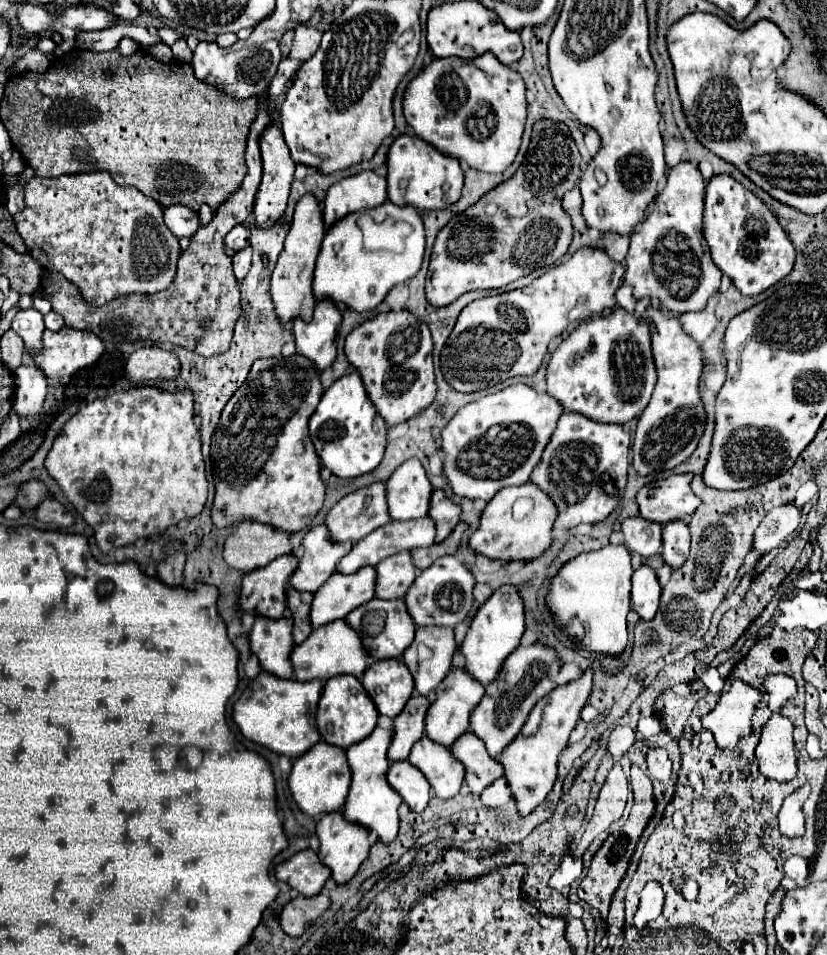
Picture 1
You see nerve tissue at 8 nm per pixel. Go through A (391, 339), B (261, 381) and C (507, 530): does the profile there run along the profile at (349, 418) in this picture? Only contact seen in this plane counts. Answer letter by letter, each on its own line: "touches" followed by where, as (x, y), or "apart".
A: touches (369, 397)
B: touches (309, 433)
C: apart

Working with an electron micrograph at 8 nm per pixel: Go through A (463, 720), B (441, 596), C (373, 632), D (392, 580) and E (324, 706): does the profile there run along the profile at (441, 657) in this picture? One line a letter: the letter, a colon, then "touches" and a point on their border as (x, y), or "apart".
A: touches (442, 680)
B: touches (435, 625)
C: touches (411, 642)
D: apart
E: apart

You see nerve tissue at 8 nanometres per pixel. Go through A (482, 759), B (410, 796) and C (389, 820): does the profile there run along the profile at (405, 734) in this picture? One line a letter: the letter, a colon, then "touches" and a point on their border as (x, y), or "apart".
A: apart
B: touches (399, 761)
C: touches (389, 746)

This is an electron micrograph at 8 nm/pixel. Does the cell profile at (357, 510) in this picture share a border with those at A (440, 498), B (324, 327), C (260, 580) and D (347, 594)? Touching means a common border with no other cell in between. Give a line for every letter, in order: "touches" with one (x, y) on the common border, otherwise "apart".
A: apart
B: apart
C: apart
D: apart

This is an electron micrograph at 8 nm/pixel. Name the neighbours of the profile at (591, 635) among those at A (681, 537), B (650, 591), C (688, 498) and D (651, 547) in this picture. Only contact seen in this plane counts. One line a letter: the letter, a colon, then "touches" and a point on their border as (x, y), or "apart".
A: apart
B: touches (630, 589)
C: apart
D: touches (627, 547)

